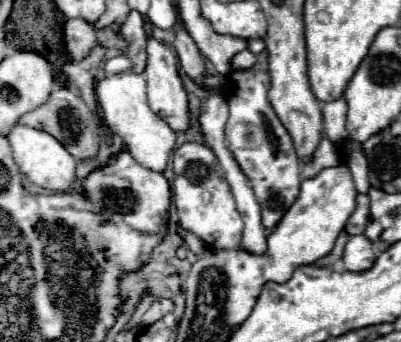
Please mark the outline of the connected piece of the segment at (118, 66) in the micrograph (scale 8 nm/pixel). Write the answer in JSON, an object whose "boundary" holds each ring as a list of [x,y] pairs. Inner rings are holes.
{"boundary":[[[123,54],[107,60],[107,64],[105,64],[107,74],[121,74],[121,72],[129,72],[129,70],[131,70],[131,60]]]}

